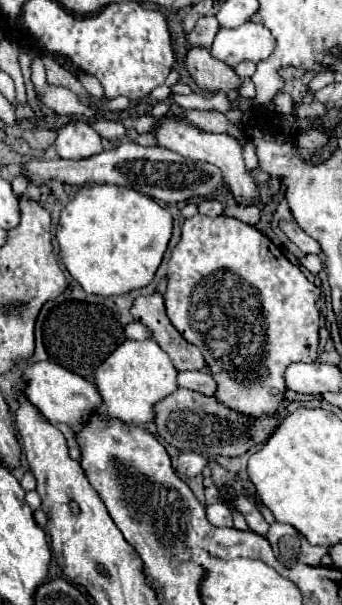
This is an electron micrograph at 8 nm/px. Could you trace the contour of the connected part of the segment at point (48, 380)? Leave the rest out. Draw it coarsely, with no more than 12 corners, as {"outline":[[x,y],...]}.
{"outline":[[47,360],[21,372],[23,396],[49,420],[79,426],[97,388]]}

